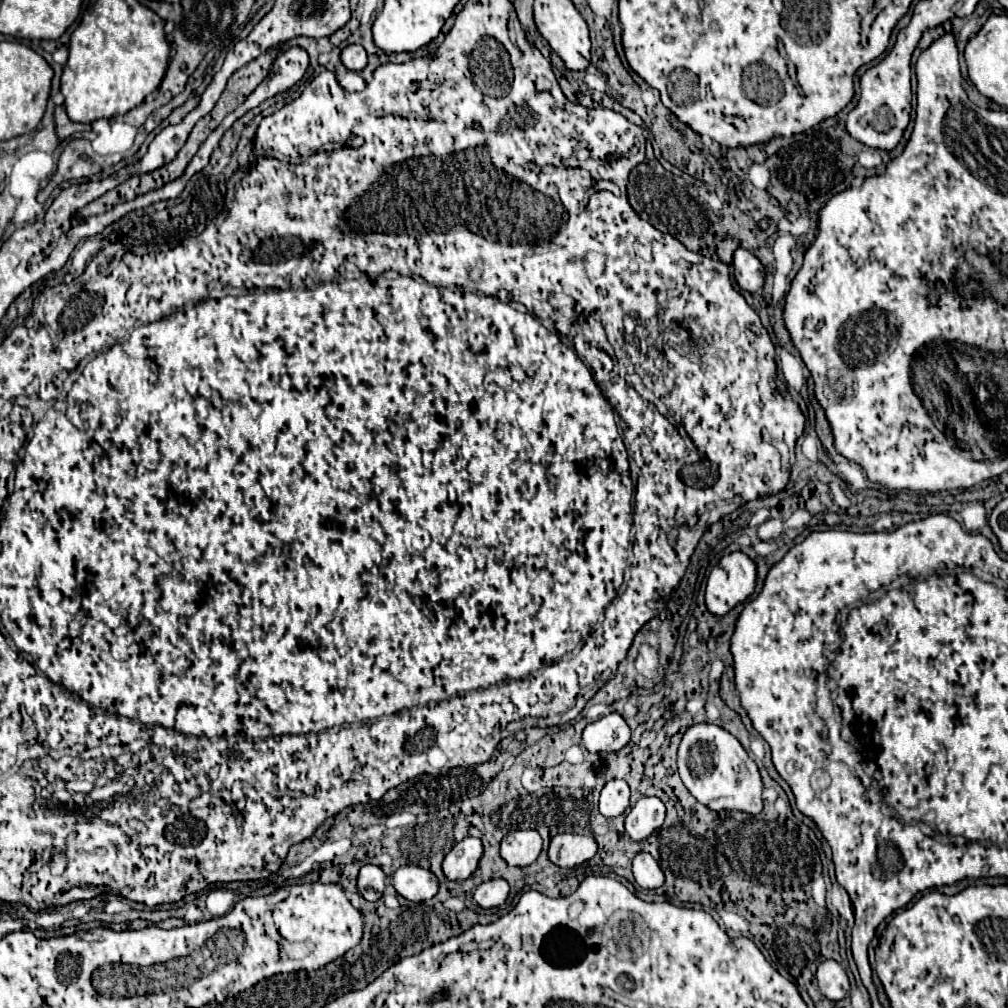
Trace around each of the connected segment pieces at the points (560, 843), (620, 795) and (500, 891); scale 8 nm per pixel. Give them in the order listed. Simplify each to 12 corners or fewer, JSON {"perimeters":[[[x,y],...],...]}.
{"perimeters":[[[557,834],[549,858],[573,868],[597,854],[587,834]],[[609,780],[599,812],[615,818],[629,808],[625,780]],[[487,880],[473,898],[481,908],[501,906],[509,896],[505,880]]]}

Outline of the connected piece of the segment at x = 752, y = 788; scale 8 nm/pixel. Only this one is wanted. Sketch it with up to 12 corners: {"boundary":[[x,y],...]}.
{"boundary":[[693,724],[679,744],[683,784],[711,810],[763,810],[741,742]]}

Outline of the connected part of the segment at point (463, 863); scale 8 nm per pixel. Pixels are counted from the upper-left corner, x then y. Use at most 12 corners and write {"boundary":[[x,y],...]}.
{"boundary":[[479,838],[457,842],[443,860],[449,880],[465,880],[483,856]]}

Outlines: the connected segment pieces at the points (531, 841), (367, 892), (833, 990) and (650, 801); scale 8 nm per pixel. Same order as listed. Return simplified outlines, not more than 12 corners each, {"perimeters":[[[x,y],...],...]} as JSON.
{"perimeters":[[[513,830],[501,842],[509,866],[529,866],[541,854],[537,830]],[[375,864],[359,870],[357,886],[375,902],[385,890],[385,872]],[[839,962],[817,966],[819,990],[833,1002],[849,994],[849,978]],[[643,796],[625,818],[633,840],[651,836],[665,820],[665,804]]]}

